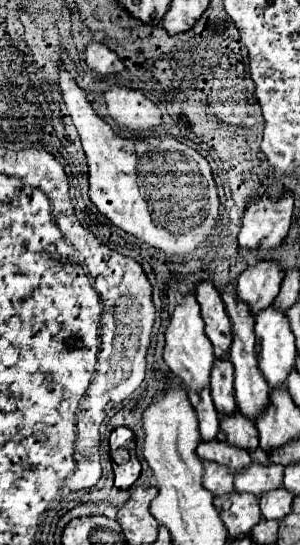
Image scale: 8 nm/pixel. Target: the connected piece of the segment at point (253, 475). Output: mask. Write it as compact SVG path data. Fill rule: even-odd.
M251 463L249 469L235 475L235 491L237 493L253 493L261 497L263 493L275 491L283 487L283 465L271 465L263 467L257 463Z

